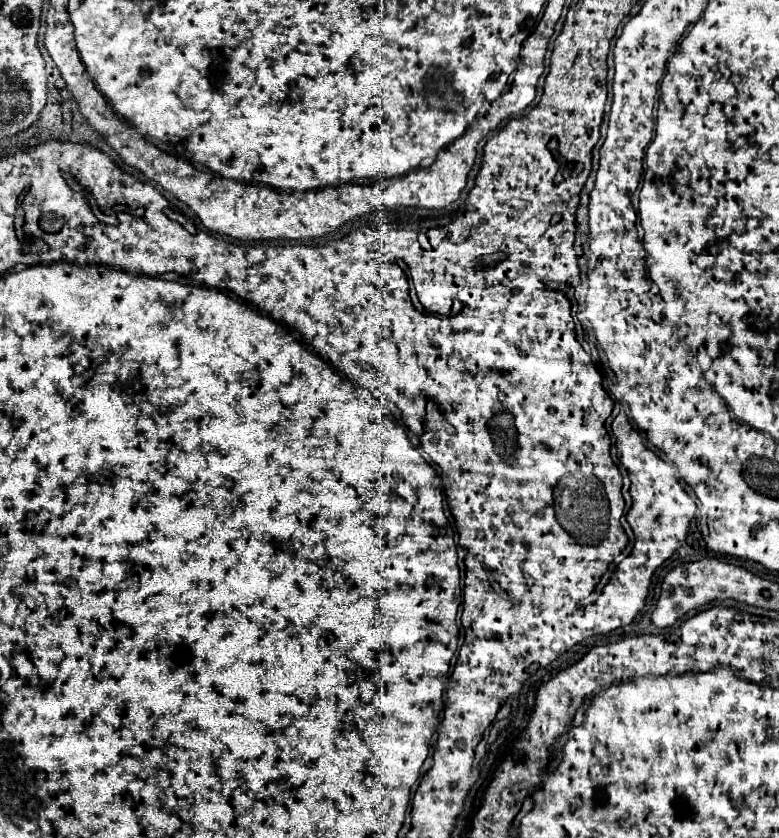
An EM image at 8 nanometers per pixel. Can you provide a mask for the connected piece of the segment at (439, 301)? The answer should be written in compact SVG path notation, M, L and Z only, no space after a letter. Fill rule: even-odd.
M434 247L426 253L399 253L410 270L410 278L424 310L431 314L449 316L454 300L459 300L459 284L447 282L445 275L437 274L437 261L434 262Z

